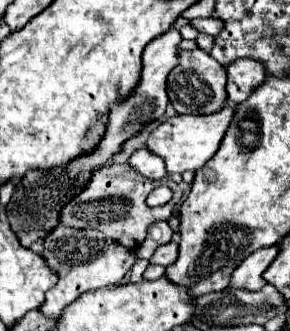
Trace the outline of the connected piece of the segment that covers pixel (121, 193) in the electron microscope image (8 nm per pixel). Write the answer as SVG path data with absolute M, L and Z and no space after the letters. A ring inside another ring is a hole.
M110 165L110 167L98 169L92 175L88 187L62 207L60 223L66 227L72 227L72 229L98 229L108 239L134 251L142 245L142 241L146 237L146 229L152 223L156 223L160 219L170 219L172 209L180 201L180 197L182 197L182 189L168 177L150 181L150 179L144 179L142 175L138 175L130 165ZM160 185L170 187L174 191L174 197L162 207L148 207L146 205L148 193Z

